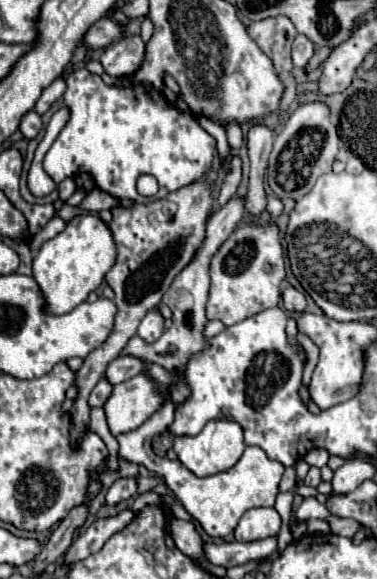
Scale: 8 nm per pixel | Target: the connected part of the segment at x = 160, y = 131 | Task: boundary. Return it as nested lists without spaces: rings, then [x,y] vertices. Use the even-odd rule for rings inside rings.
[[[77,68],[67,76],[65,94],[43,114],[41,132],[29,140],[21,172],[21,196],[29,204],[49,204],[57,200],[57,190],[45,198],[31,196],[27,188],[27,170],[51,116],[61,106],[69,108],[71,116],[43,160],[43,170],[53,178],[55,184],[77,174],[89,174],[103,192],[119,200],[128,198],[139,204],[147,204],[195,180],[201,180],[211,170],[215,138],[199,126],[191,112],[183,112],[167,102],[159,90],[145,88],[143,84],[107,86],[101,76],[95,76],[85,68]],[[141,174],[151,174],[157,178],[159,191],[154,197],[146,198],[137,192],[135,182]]]

